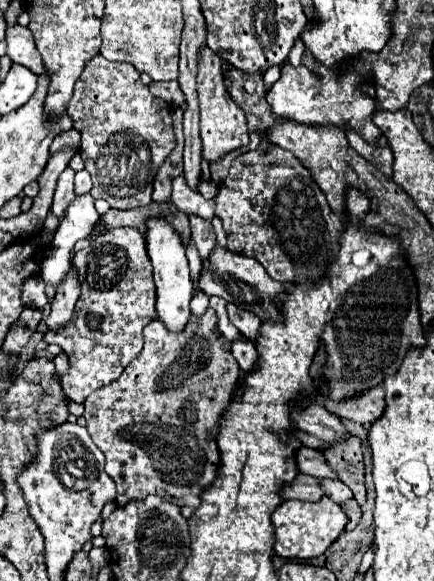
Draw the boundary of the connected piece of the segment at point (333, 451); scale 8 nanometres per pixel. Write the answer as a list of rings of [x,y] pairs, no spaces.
[[[356,435],[344,437],[344,441],[336,441],[336,445],[328,445],[326,449],[318,449],[328,465],[336,471],[338,479],[346,483],[354,499],[362,505],[366,501],[366,487],[364,487],[364,455],[360,447],[360,439]]]

